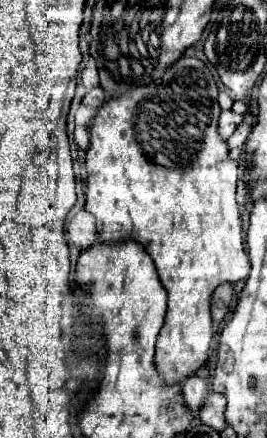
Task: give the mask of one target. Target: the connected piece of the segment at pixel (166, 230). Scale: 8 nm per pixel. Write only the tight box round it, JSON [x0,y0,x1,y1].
[86,56,250,386]

